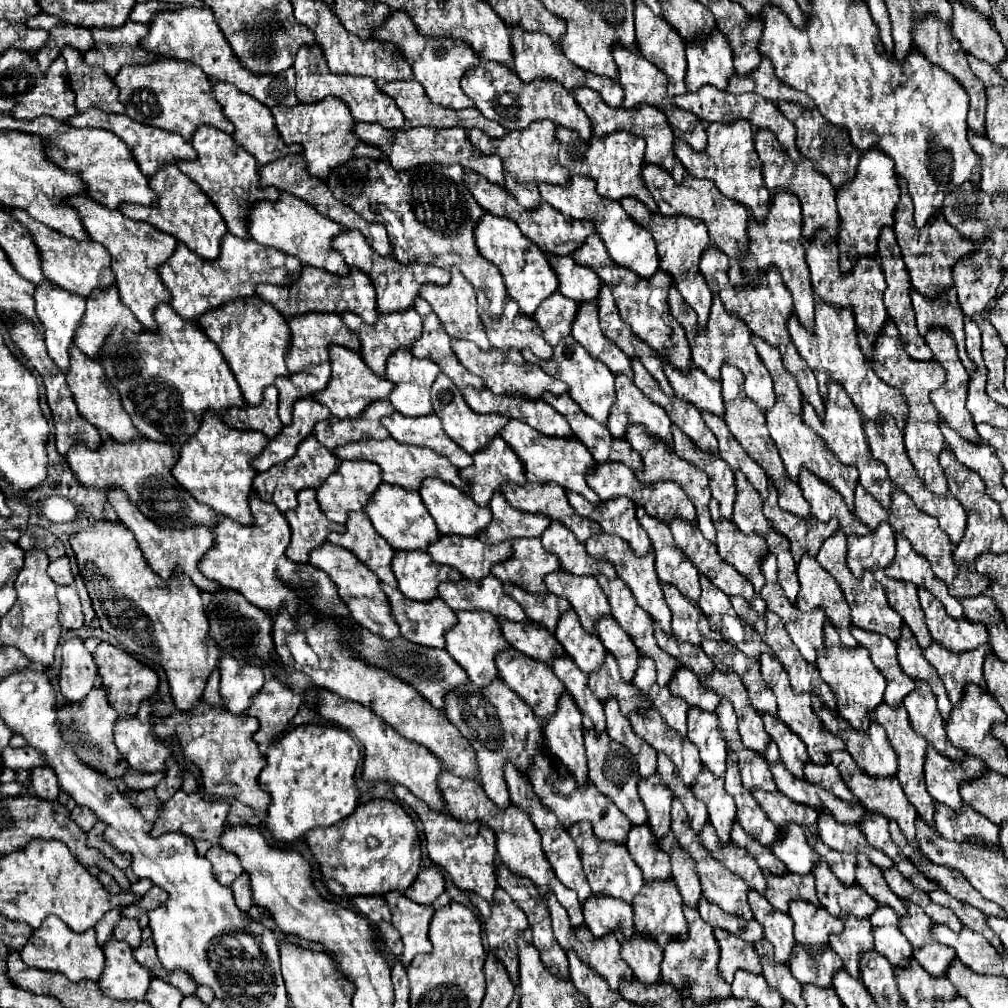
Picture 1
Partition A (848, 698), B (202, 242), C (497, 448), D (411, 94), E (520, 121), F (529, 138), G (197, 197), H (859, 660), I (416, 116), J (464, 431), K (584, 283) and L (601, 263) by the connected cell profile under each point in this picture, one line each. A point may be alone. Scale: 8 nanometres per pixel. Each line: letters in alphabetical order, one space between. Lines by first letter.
A H
B G
C
D I
E
F
J
K
L

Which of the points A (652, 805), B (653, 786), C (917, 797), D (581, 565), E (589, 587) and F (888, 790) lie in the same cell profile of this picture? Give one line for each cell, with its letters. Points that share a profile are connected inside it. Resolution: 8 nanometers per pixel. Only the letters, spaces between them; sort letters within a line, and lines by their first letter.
A B
C
D
E
F

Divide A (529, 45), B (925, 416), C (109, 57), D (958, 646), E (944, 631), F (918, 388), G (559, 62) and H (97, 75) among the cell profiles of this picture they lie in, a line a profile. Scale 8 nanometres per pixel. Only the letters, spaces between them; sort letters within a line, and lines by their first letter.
A G
B F
C
D E
H

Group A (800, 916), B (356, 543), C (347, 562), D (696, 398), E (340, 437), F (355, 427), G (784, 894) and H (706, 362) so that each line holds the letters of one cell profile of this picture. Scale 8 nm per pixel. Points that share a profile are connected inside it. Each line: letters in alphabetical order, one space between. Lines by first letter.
A
B
C
D
E F
G
H

